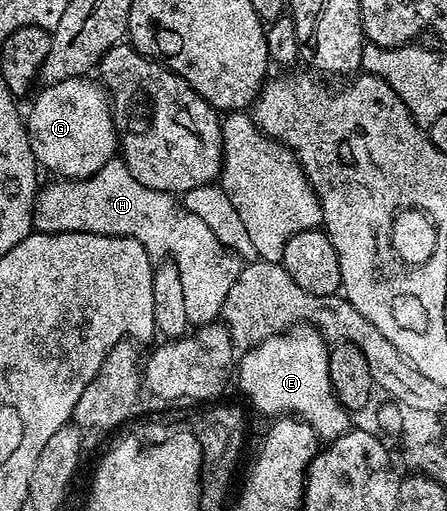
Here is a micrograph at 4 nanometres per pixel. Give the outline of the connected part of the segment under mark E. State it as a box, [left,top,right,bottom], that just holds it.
[238,326,350,441]

